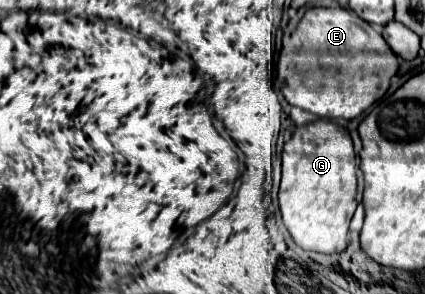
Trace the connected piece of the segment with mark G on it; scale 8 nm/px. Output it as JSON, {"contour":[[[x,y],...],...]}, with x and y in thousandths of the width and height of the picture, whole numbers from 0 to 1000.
{"contour":[[[739,408],[701,429],[661,524],[659,728],[687,816],[753,864],[800,864],[819,837],[819,769],[838,687],[838,517],[809,429]]]}

